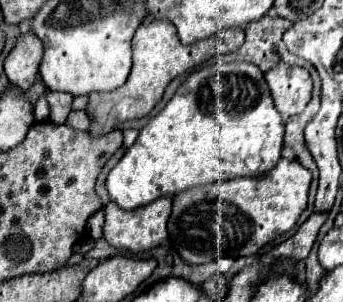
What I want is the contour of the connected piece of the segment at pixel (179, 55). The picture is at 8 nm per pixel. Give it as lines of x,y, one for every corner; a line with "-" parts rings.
152,21
152,23
142,23
134,35
132,41
132,53
134,53
134,65
132,65
132,73
128,77
128,81
118,87
116,91
108,91
108,93
90,93
88,95
88,107
86,113
90,117
90,129
88,133
92,137
102,137
108,135
112,131
118,129
120,123
132,121
132,119
142,119
146,117
156,103
162,99
164,89
168,87
168,83
186,73
192,71
194,67
202,65
204,61
224,55
224,53
232,53
236,51
240,45
244,43
244,31
242,29
224,29
218,35
204,39
204,41
196,41
192,45
182,45
176,29
168,23
168,21

